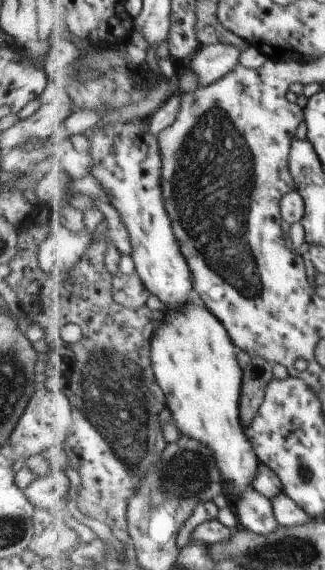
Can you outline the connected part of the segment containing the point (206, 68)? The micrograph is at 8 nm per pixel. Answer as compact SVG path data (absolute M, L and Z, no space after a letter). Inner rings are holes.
M217 43L201 46L191 58L190 70L195 72L202 86L211 86L223 80L231 71L239 68L243 50L237 45Z

